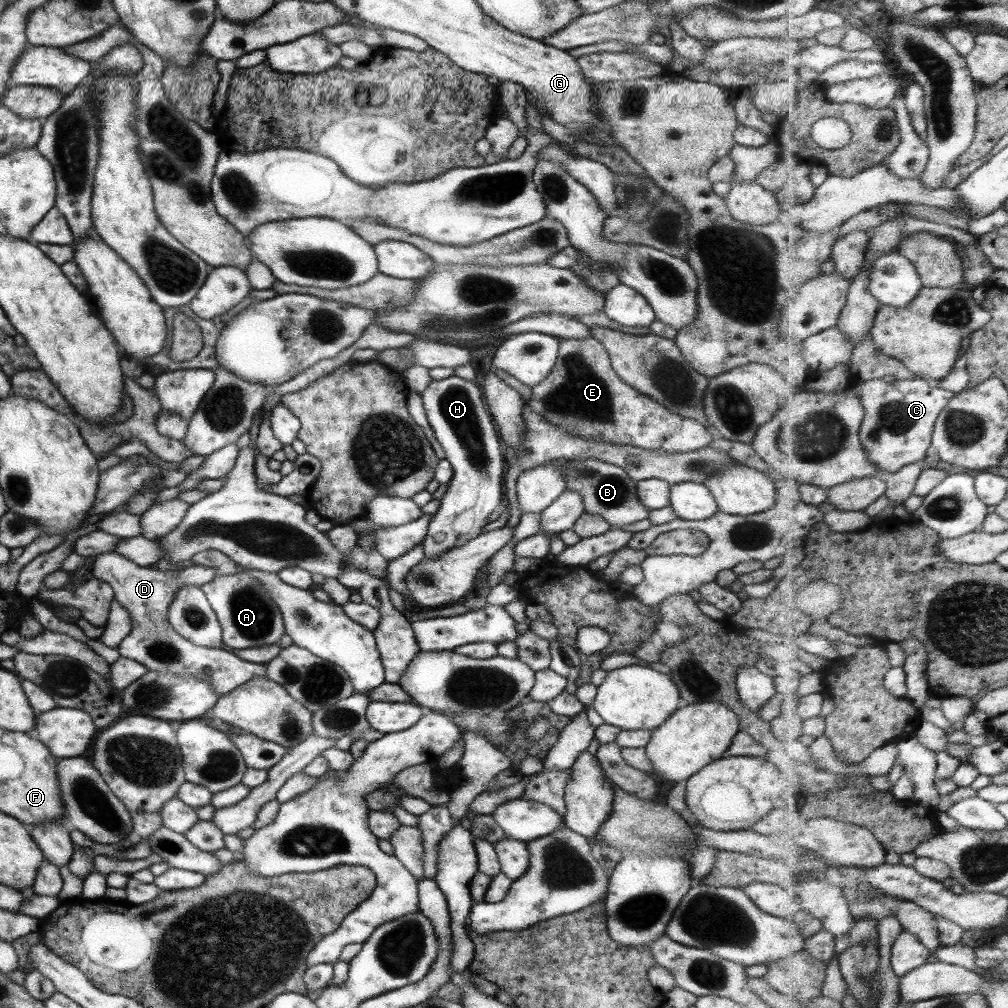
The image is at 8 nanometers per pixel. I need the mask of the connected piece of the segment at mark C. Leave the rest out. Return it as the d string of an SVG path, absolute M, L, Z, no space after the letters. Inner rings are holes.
M921 377L887 382L884 378L855 382L855 390L866 408L861 440L870 462L881 471L897 472L908 464L921 463L931 446L937 416L957 392L937 386Z

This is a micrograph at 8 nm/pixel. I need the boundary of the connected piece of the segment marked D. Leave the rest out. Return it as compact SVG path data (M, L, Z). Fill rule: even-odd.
M115 551L101 552L97 556L93 556L93 558L90 578L102 580L111 587L115 602L123 607L123 610L127 612L131 621L131 630L117 645L116 650L119 653L119 657L137 662L146 671L167 671L173 674L173 676L196 676L199 680L207 680L211 684L211 690L219 697L229 694L233 688L237 688L239 684L245 684L251 678L265 678L267 680L267 677L265 677L265 666L240 660L226 648L203 648L196 644L191 644L191 642L179 636L167 622L167 609L171 599L174 597L174 592L181 585L199 586L211 582L216 575L216 572L212 568L192 565L179 571L174 569L170 570L170 572L159 572L151 567L137 566Z

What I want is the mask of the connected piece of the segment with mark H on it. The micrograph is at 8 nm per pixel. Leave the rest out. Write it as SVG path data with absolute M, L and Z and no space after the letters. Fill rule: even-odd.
M453 374L443 380L431 381L426 389L420 394L425 416L434 437L440 444L444 452L444 459L450 462L452 475L449 479L447 490L443 493L439 501L439 508L432 514L427 525L427 532L422 542L424 558L433 559L446 550L451 550L456 546L461 546L482 534L481 528L488 524L487 516L500 509L501 502L501 476L503 476L503 466L506 461L499 450L498 432L495 431L495 424L483 408L483 398L481 390L473 381L463 380Z

